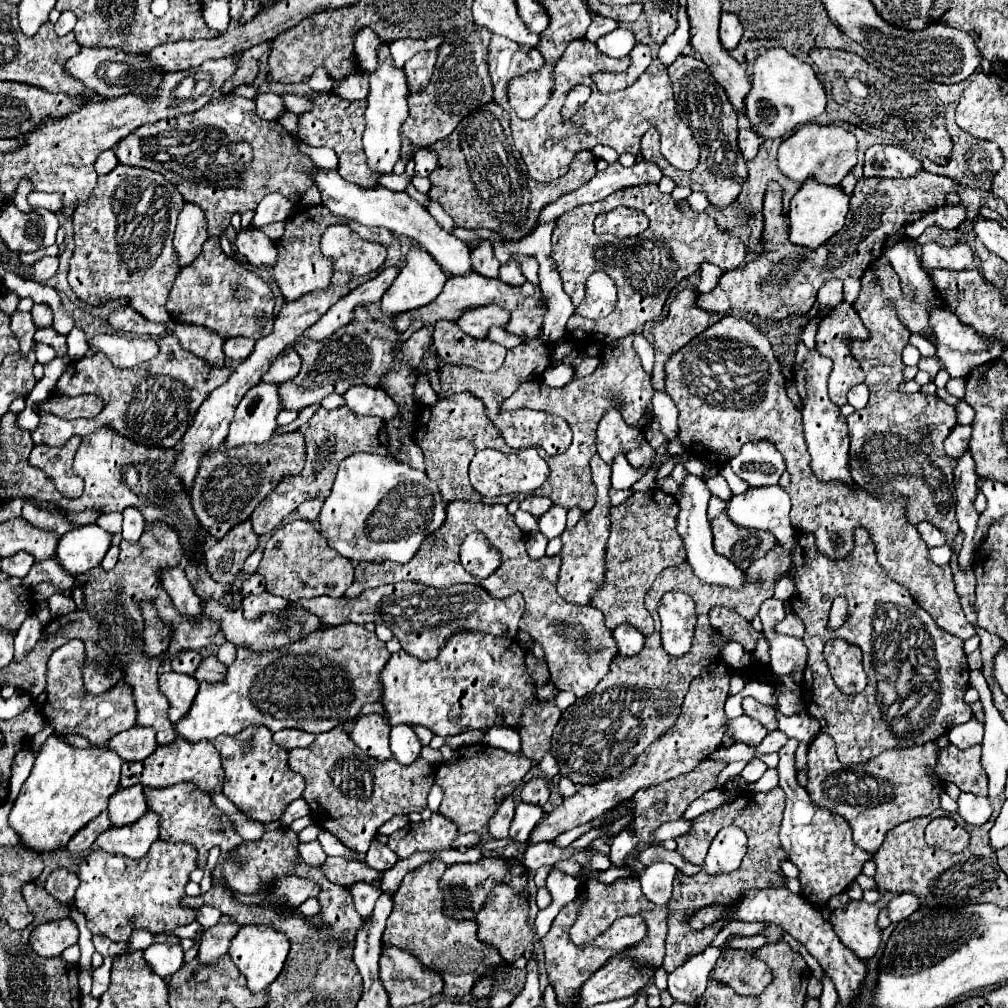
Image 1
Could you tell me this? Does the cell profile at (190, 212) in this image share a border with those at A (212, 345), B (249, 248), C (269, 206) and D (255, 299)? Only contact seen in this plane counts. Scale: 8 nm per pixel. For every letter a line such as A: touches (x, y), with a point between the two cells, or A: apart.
A: apart
B: apart
C: apart
D: touches (196, 257)

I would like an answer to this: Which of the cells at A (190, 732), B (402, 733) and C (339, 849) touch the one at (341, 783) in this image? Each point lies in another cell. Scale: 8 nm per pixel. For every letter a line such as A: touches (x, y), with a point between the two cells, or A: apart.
A: touches (330, 729)
B: touches (402, 763)
C: touches (341, 841)

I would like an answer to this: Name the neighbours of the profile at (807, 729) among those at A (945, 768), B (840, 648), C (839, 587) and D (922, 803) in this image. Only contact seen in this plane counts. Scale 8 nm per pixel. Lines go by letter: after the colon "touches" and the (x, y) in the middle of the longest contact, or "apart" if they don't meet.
A: apart
B: apart
C: touches (815, 718)
D: touches (813, 738)

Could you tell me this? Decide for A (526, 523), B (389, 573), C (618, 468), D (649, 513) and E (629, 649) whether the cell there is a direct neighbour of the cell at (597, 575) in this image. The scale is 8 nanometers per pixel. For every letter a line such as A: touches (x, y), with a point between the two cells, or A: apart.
A: apart
B: touches (560, 595)
C: touches (610, 475)
D: touches (605, 556)
E: apart

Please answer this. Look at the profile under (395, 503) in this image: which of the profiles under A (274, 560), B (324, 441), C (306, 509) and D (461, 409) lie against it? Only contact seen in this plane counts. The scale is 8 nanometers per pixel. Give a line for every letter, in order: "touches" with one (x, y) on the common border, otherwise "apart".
A: touches (335, 550)
B: touches (347, 457)
C: touches (320, 510)
D: touches (437, 486)

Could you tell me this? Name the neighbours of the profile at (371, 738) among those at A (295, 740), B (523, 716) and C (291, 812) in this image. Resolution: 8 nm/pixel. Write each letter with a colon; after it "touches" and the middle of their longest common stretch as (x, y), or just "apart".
A: apart
B: touches (387, 722)
C: apart

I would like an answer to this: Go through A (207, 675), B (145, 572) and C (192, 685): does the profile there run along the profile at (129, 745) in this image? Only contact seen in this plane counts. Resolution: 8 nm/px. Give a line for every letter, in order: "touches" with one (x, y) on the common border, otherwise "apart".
A: apart
B: touches (153, 729)
C: apart

